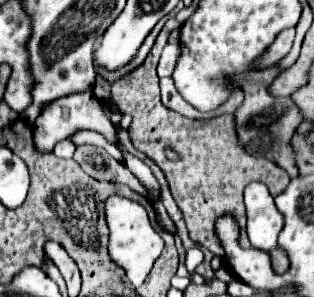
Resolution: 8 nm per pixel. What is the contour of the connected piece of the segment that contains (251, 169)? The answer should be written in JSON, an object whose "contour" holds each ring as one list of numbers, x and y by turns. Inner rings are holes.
{"contour":[[159,42,153,46,151,54,147,56,145,64,139,66,135,72,131,72,129,76,125,78,119,78,115,82,105,82,103,78,97,76,97,84,93,88,95,96,99,100,105,98,105,92,111,94,111,98,115,100,115,104,119,106,119,110,123,114,129,114,133,116,133,122,131,122,131,138,133,138,133,144,139,152,147,154,149,158,153,158,161,170,165,172,167,180,169,180,169,188,171,188,171,194,175,196,179,208,183,210,183,216,185,216,185,222,187,222,187,228,189,228,189,234,193,238,195,244,199,246,205,246,209,248,215,256,223,256,225,250,215,234,215,220,219,216,235,216,237,220,237,226,239,226,239,244,243,248,252,248,246,233,246,209,243,204,243,190,247,184,251,182,263,182,271,196,279,196,287,186,289,186,289,174,279,168,275,162,267,160,267,158,255,158,255,156,249,156,243,148,243,144,239,142,237,138,237,132,235,132,235,120,232,114,222,114,220,116,210,118,208,120,189,120,185,116,175,116,173,110,167,110,163,104,161,104,161,94,159,94,159,78,157,78,157,62,159,62,159,56,161,56,161,46,165,42],[165,146,173,146,175,150,181,152,181,160,177,162,171,162,165,158]]}

